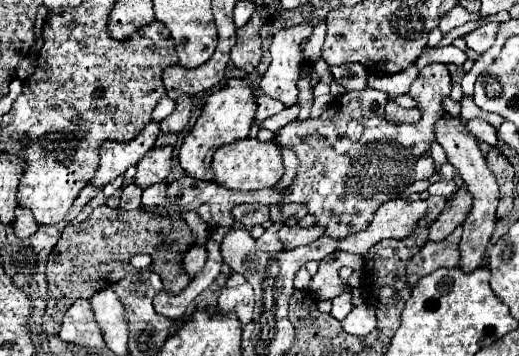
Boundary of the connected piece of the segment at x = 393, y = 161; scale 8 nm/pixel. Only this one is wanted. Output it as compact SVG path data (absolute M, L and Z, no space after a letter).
M435 62L429 64L419 72L419 76L412 83L409 96L413 97L421 110L421 120L415 124L391 124L385 120L385 94L381 90L367 88L363 92L347 92L337 98L337 104L329 106L319 118L309 118L303 122L291 122L283 126L283 130L275 132L275 142L279 147L291 148L295 150L299 158L299 170L295 176L295 182L291 186L279 190L279 188L261 188L253 192L239 192L239 190L229 190L219 186L217 182L203 182L191 176L183 176L171 184L167 184L167 200L179 208L179 212L171 214L169 218L173 222L183 220L183 212L197 212L197 216L213 230L219 226L233 226L235 218L231 210L239 204L259 204L259 206L275 206L275 204L305 204L309 214L317 218L317 224L325 228L325 236L329 238L347 238L353 232L365 230L377 208L393 200L401 190L405 190L411 182L417 180L429 180L431 174L435 172L435 164L431 158L431 142L435 142L435 124L443 116L443 100L449 98L451 92L451 76L447 70L447 64Z

